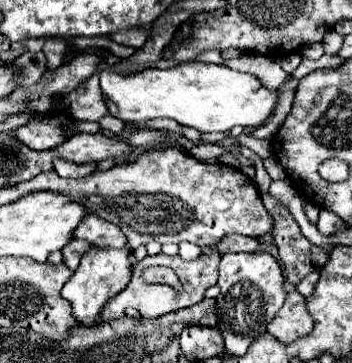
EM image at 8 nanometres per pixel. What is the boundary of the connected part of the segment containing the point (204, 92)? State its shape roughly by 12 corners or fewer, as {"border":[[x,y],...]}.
{"border":[[204,61],[100,71],[110,115],[256,129],[280,91]]}

